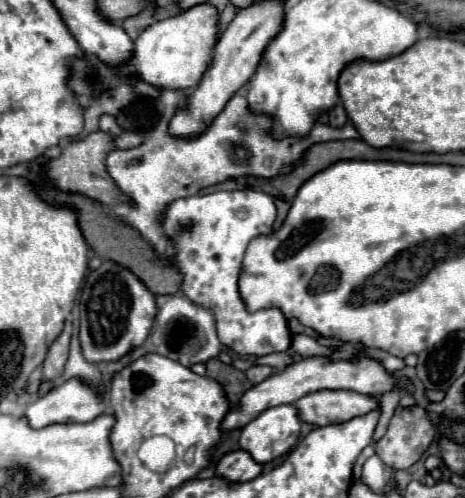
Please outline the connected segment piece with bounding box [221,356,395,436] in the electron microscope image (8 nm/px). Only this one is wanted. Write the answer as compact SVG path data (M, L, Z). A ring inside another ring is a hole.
M321 356L301 358L293 364L289 364L285 370L271 374L267 380L263 380L263 382L255 384L251 390L247 390L239 400L239 408L229 410L225 414L225 418L221 422L221 432L223 432L223 436L227 436L227 432L231 432L231 430L247 426L253 418L257 418L257 414L261 414L261 410L267 410L269 406L293 404L301 396L317 392L317 390L353 390L359 394L369 392L369 396L381 396L381 394L389 392L393 386L395 386L393 376L379 362L373 362L371 358L361 358L357 362L331 362Z

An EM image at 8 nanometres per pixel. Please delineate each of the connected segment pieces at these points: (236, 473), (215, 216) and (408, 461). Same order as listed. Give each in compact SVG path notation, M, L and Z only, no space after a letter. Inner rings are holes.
M235 450L225 454L217 468L215 468L215 476L219 478L229 478L229 482L249 482L253 478L257 478L263 470L263 464L253 462L253 458L243 452L243 450Z
M229 190L229 192L211 192L211 194L203 194L203 196L181 198L181 200L175 200L169 206L169 210L163 214L165 236L169 236L177 248L177 266L183 274L181 292L191 302L195 302L215 314L219 340L239 354L267 356L273 352L285 352L291 346L291 332L289 332L287 320L281 314L281 310L265 308L265 310L251 314L245 310L245 304L237 292L239 290L237 278L241 272L241 260L245 256L247 244L259 234L271 234L275 216L277 216L275 200L269 194L257 192L257 190Z
M403 396L395 414L393 414L393 418L391 418L391 422L389 422L389 428L387 428L385 436L375 446L375 452L387 466L397 468L397 470L407 470L409 466L413 466L423 456L423 452L433 442L435 434L437 434L437 426L429 420L425 408L419 406L413 400L413 396Z

